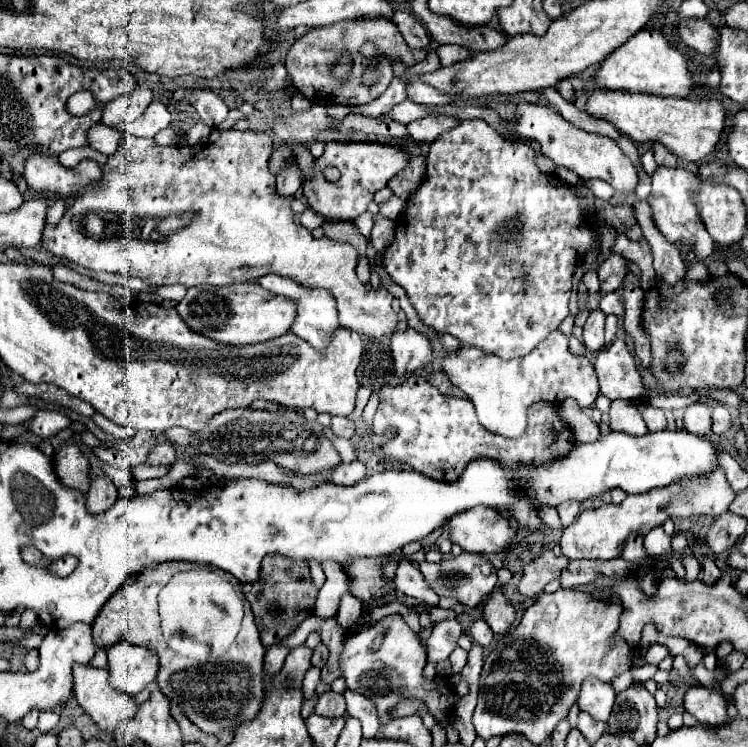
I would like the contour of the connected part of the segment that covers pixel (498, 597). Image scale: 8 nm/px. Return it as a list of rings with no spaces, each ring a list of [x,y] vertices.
[[[495,588],[493,596],[487,600],[487,604],[483,608],[483,616],[491,624],[491,630],[497,636],[505,636],[507,630],[513,628],[513,624],[515,624],[515,608],[509,602],[505,602],[501,588]]]

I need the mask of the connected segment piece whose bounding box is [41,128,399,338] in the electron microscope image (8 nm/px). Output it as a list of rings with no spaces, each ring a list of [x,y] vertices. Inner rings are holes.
[[[213,130],[213,134],[195,144],[195,146],[185,146],[185,144],[177,144],[177,146],[159,146],[155,144],[151,138],[139,138],[133,134],[121,134],[119,140],[119,148],[115,154],[107,156],[107,162],[101,166],[101,180],[97,180],[95,184],[87,186],[81,196],[75,198],[75,202],[65,210],[63,218],[51,226],[45,224],[43,228],[43,248],[47,248],[47,252],[55,254],[55,256],[65,256],[69,260],[73,260],[75,264],[79,264],[81,268],[93,270],[93,272],[117,272],[123,276],[133,276],[133,278],[141,278],[143,282],[147,282],[149,286],[173,286],[173,284],[181,284],[185,288],[193,288],[193,286],[201,286],[201,284],[211,284],[211,286],[231,286],[231,284],[239,284],[239,282],[257,282],[259,278],[267,276],[267,274],[281,274],[281,276],[289,276],[291,280],[303,284],[303,286],[315,286],[315,288],[325,288],[333,294],[335,304],[337,304],[337,316],[339,316],[339,324],[343,328],[349,328],[361,336],[367,338],[383,338],[383,336],[391,336],[397,330],[397,312],[391,308],[391,300],[393,296],[385,290],[385,288],[365,288],[365,284],[357,278],[355,272],[355,262],[359,262],[359,254],[357,250],[347,244],[347,242],[339,242],[339,240],[331,240],[327,236],[323,238],[313,238],[311,230],[307,230],[301,224],[295,224],[295,212],[291,208],[291,204],[295,202],[295,196],[283,196],[277,192],[275,186],[275,176],[269,168],[269,158],[273,154],[273,138],[269,132],[255,132],[255,130],[245,130],[245,132],[237,132],[237,130]],[[169,216],[177,216],[181,220],[181,226],[163,234],[157,230],[157,222],[169,218]]]

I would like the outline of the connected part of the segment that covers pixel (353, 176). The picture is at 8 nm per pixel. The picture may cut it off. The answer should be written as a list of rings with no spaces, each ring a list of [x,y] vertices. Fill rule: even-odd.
[[[327,142],[321,160],[317,160],[317,170],[313,180],[305,180],[303,188],[309,200],[309,208],[321,214],[325,220],[355,220],[367,210],[367,204],[373,200],[373,194],[379,188],[385,188],[387,180],[401,172],[409,164],[409,150],[395,144],[379,142]],[[335,166],[341,172],[339,182],[329,182],[323,176],[323,170]]]

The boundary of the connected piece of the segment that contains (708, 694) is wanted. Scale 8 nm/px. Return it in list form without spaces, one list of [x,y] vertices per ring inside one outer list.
[[[691,686],[683,696],[683,710],[695,716],[705,726],[725,724],[727,718],[727,700],[717,690],[707,690],[705,686]]]

